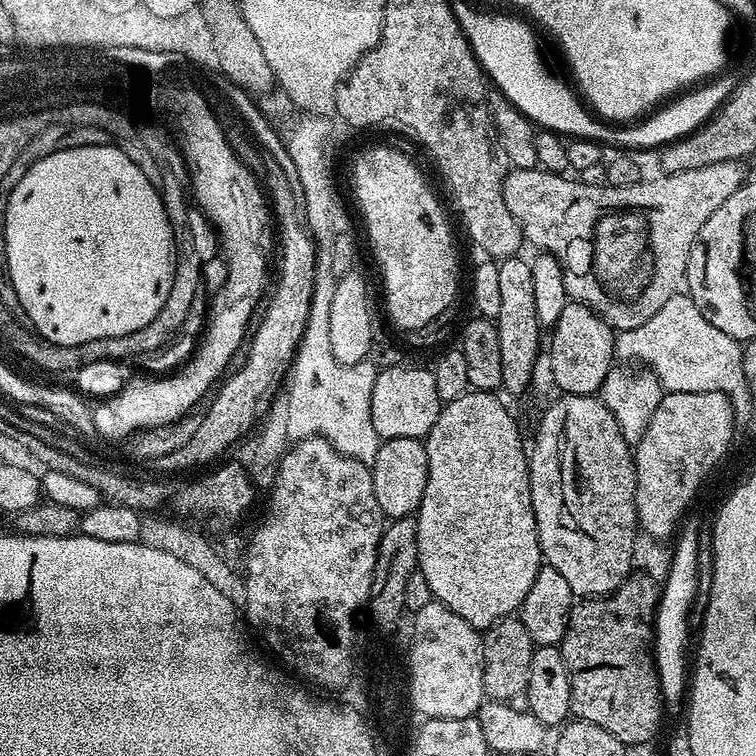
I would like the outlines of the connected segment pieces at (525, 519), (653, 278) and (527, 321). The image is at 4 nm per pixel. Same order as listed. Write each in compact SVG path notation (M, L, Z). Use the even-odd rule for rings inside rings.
M470 390L466 394L462 394L462 398L454 398L454 402L444 404L441 407L434 426L429 430L424 440L424 449L428 459L428 477L426 478L426 490L422 494L422 502L414 513L416 562L418 571L426 578L426 586L432 591L433 597L439 603L444 604L454 614L458 614L458 618L466 618L466 622L470 622L470 626L477 630L487 630L492 625L497 624L499 620L511 617L519 609L526 594L530 594L530 586L534 586L534 578L538 578L538 570L542 566L530 478L528 477L529 453L526 451L526 440L524 444L515 418L508 413L507 406L498 397L499 395L491 392Z
M739 160L714 162L714 166L698 166L698 170L682 170L657 175L657 180L645 179L634 186L610 188L586 186L580 179L567 180L567 175L545 172L543 168L512 168L504 180L506 210L514 214L525 241L536 250L555 256L564 269L564 285L569 301L584 304L591 312L597 312L614 330L629 332L634 326L642 326L670 298L685 287L690 262L690 250L698 238L698 230L706 226L706 218L734 194L746 182L745 165ZM593 272L604 292L584 292L584 276Z
M517 254L514 256L503 257L498 263L498 282L502 285L502 307L498 310L498 314L494 318L496 329L498 330L498 342L502 346L502 388L503 391L513 392L514 395L520 396L532 384L532 375L536 372L536 359L540 356L540 335L542 329L538 322L538 310L534 307L534 274L532 273L532 265L527 259L523 260L523 255Z

